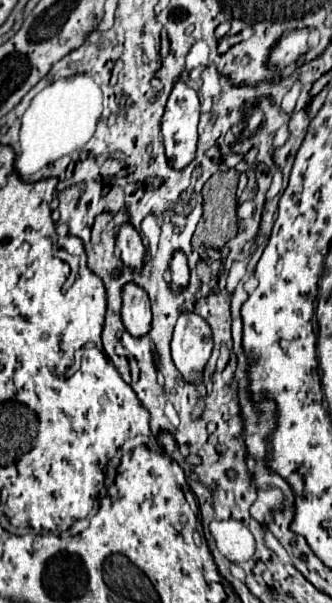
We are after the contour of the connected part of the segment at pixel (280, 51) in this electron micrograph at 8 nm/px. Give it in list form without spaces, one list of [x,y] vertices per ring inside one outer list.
[[[291,31],[287,35],[283,35],[279,39],[279,43],[275,45],[275,49],[271,51],[271,57],[269,57],[269,65],[271,67],[287,67],[287,65],[293,65],[299,55],[303,55],[309,47],[307,47],[307,37],[309,33],[307,31]]]

